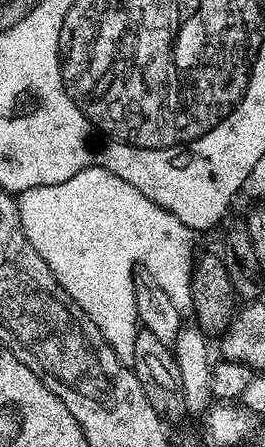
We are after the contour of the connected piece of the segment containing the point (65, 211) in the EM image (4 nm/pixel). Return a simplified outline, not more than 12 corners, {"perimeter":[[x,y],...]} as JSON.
{"perimeter":[[99,167],[21,192],[28,241],[130,359],[137,267],[191,310],[188,225]]}

